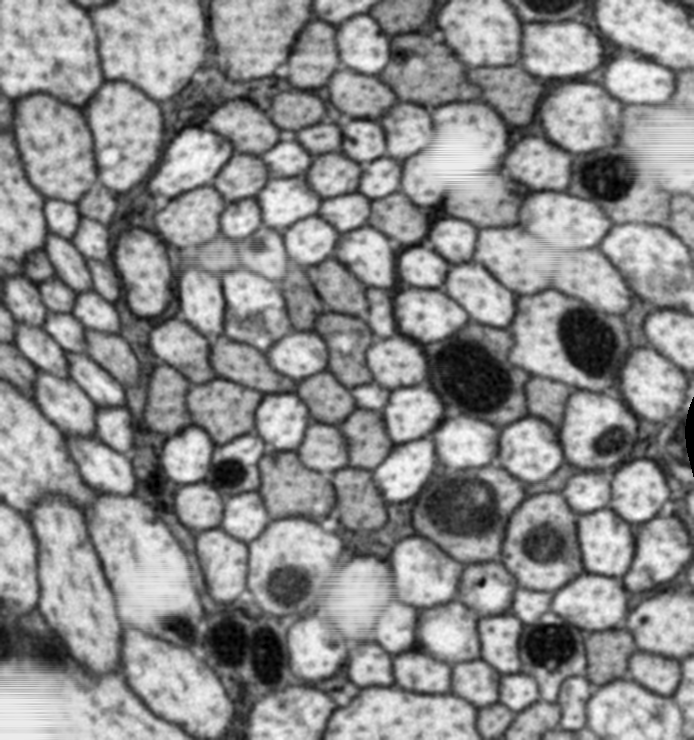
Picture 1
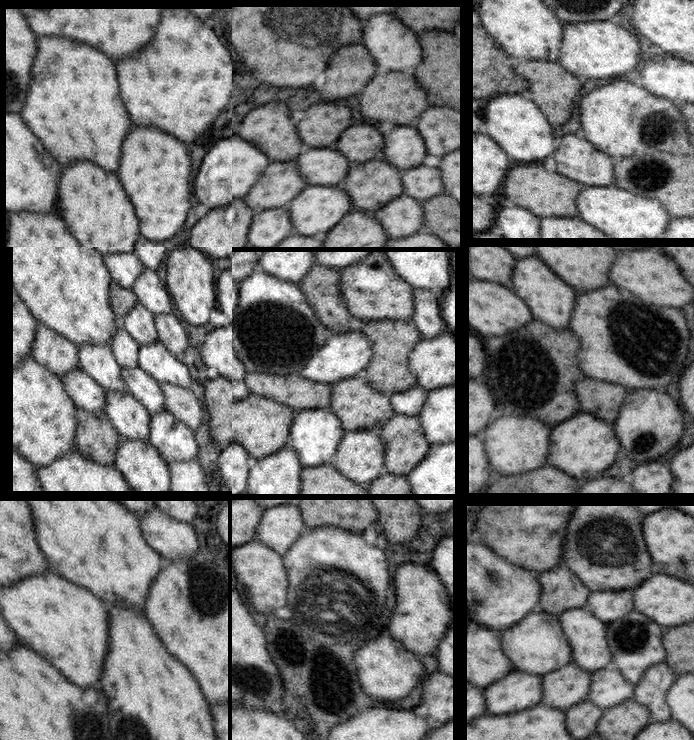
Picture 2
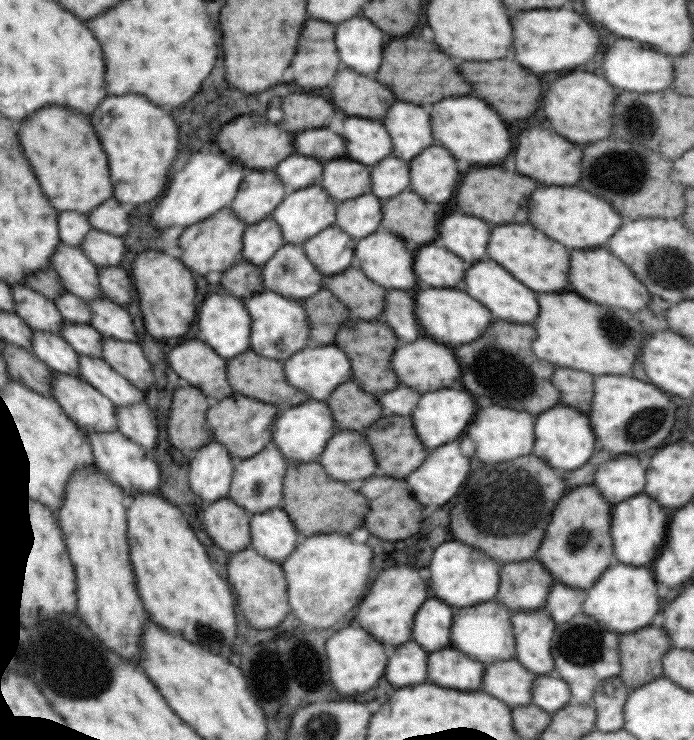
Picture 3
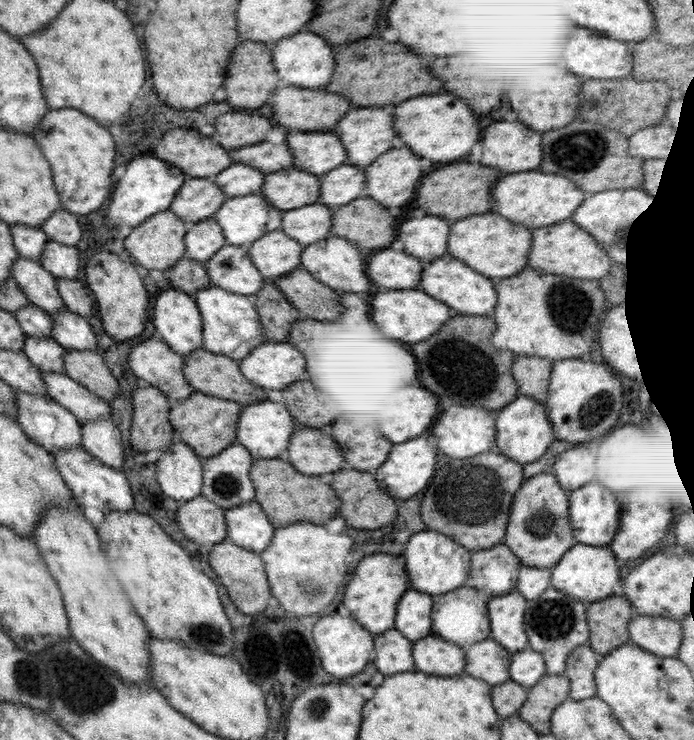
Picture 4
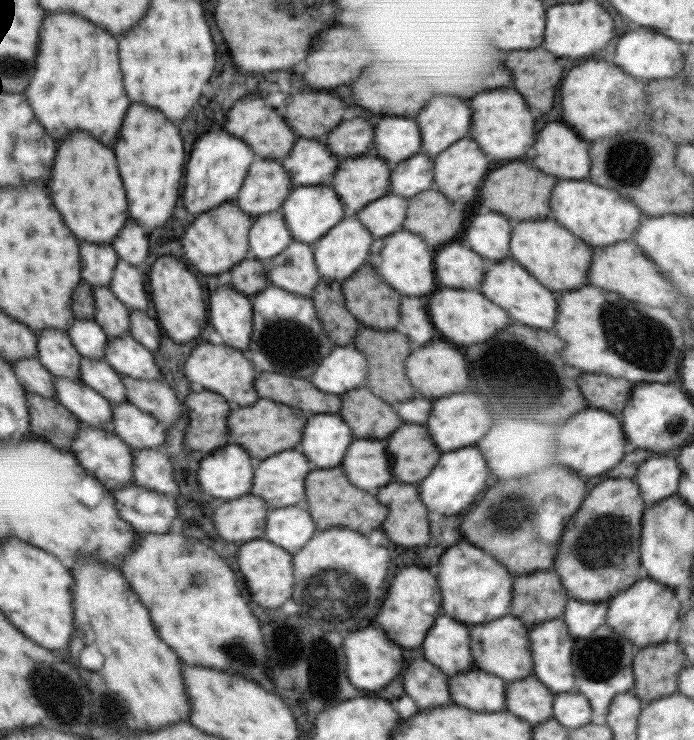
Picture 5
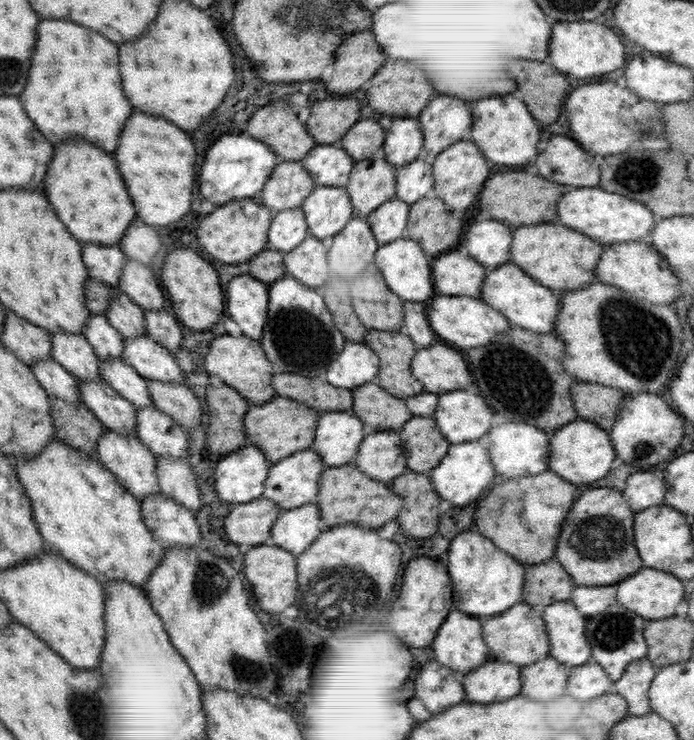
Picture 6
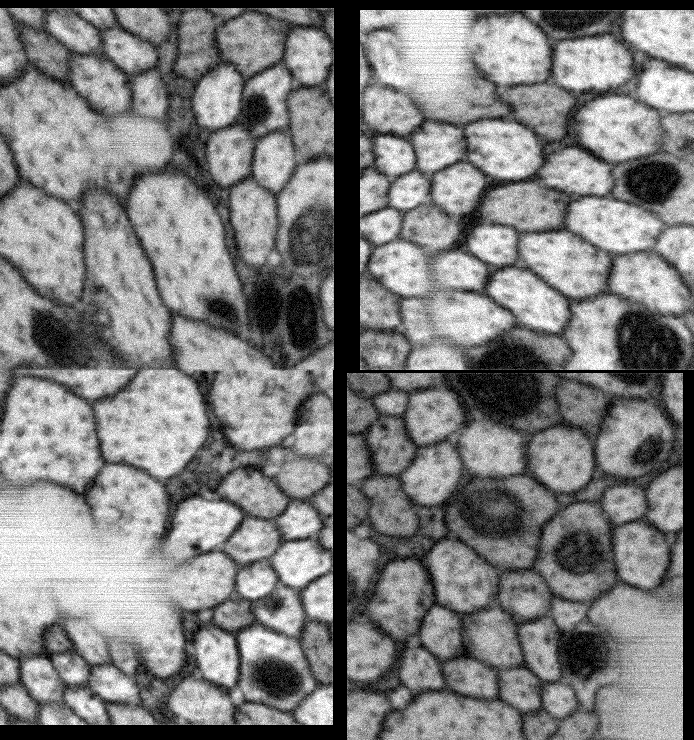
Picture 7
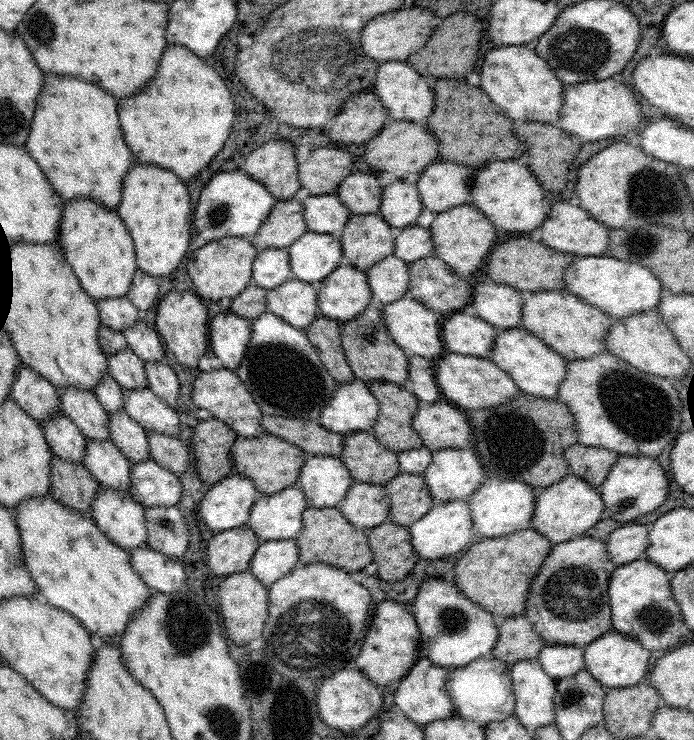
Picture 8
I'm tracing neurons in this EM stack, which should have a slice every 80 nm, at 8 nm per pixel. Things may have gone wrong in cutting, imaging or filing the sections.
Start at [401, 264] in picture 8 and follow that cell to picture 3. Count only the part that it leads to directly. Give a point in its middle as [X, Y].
[358, 218]

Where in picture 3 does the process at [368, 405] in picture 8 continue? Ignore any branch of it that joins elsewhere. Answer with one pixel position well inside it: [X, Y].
[316, 370]

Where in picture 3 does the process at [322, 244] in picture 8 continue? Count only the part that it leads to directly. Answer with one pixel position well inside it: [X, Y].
[301, 215]

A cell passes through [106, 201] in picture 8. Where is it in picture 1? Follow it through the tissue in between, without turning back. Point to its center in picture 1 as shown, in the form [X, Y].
[42, 44]

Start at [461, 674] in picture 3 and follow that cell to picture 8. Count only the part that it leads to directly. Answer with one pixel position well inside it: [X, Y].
[452, 736]

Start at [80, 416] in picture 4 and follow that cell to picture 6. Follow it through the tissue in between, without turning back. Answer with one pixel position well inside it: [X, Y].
[164, 439]

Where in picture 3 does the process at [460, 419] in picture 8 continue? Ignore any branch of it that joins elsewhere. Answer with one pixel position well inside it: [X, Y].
[426, 367]

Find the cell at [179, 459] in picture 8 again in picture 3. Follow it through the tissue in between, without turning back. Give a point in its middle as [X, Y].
[126, 358]

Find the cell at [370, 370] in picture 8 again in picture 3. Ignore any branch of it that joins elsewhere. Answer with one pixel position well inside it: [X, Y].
[366, 301]

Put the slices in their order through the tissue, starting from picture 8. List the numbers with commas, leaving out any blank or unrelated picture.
8, 2, 6, 5, 7, 1, 4, 3

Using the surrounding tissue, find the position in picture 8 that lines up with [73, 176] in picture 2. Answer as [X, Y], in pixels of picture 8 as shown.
[71, 204]

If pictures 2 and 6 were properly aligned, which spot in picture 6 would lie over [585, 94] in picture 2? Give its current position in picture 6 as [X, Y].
[577, 95]

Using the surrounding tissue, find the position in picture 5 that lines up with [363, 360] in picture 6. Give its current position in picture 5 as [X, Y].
[359, 363]

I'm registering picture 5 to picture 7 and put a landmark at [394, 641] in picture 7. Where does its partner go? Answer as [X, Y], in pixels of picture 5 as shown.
[395, 650]

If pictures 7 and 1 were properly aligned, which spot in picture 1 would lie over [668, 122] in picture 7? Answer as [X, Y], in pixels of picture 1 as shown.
[638, 116]

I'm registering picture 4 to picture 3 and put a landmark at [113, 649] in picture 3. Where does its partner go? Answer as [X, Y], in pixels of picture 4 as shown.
[111, 659]

